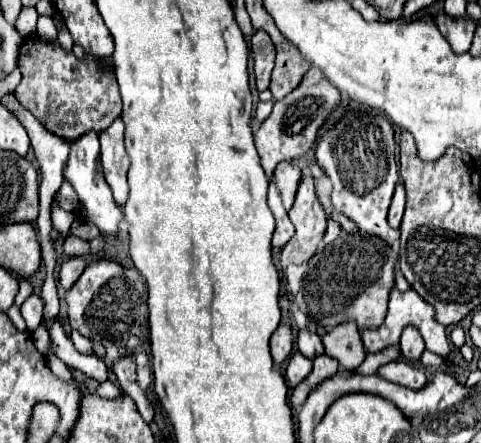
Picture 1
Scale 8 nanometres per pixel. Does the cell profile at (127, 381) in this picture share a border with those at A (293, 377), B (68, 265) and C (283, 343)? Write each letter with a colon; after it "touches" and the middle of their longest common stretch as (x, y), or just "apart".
A: apart
B: apart
C: apart

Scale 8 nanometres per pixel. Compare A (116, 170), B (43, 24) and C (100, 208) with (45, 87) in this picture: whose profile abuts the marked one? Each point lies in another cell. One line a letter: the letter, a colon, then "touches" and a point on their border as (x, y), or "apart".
A: touches (109, 124)
B: touches (46, 40)
C: touches (84, 133)

